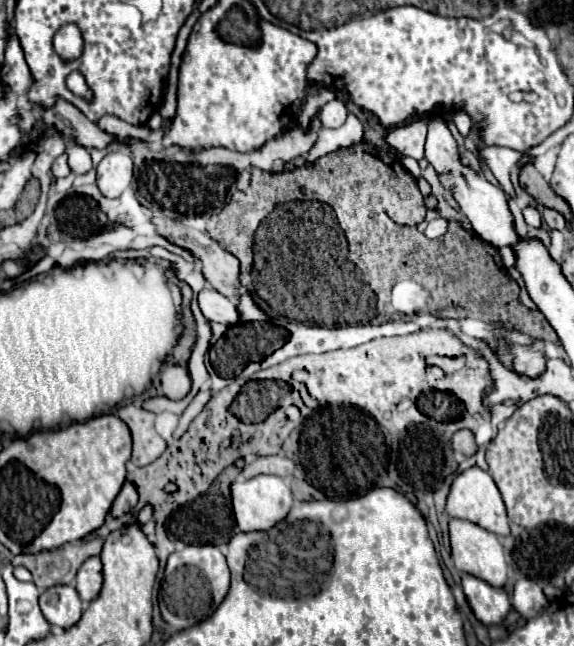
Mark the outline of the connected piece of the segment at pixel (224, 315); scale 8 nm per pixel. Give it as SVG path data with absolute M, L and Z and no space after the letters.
M203 289L199 293L199 307L201 307L203 315L209 321L217 321L217 323L225 323L225 325L235 325L241 319L241 315L237 311L237 303L227 299L227 297L223 297L215 289Z

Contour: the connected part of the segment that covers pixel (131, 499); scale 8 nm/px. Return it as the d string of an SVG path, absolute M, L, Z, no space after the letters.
M125 481L125 485L121 487L121 491L115 497L115 503L111 507L111 517L123 517L123 515L131 513L131 509L137 505L137 501L139 501L137 487L131 481Z

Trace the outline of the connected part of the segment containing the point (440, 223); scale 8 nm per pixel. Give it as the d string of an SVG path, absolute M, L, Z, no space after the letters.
M439 217L439 219L429 221L425 235L427 235L429 239L437 239L437 237L441 237L445 231L447 231L447 219L441 219L441 217Z

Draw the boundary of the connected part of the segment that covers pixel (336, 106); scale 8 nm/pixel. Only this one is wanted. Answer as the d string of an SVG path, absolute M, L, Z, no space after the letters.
M339 99L329 101L321 109L321 123L323 123L323 127L329 127L329 129L341 127L345 123L345 119L347 119L347 107Z

